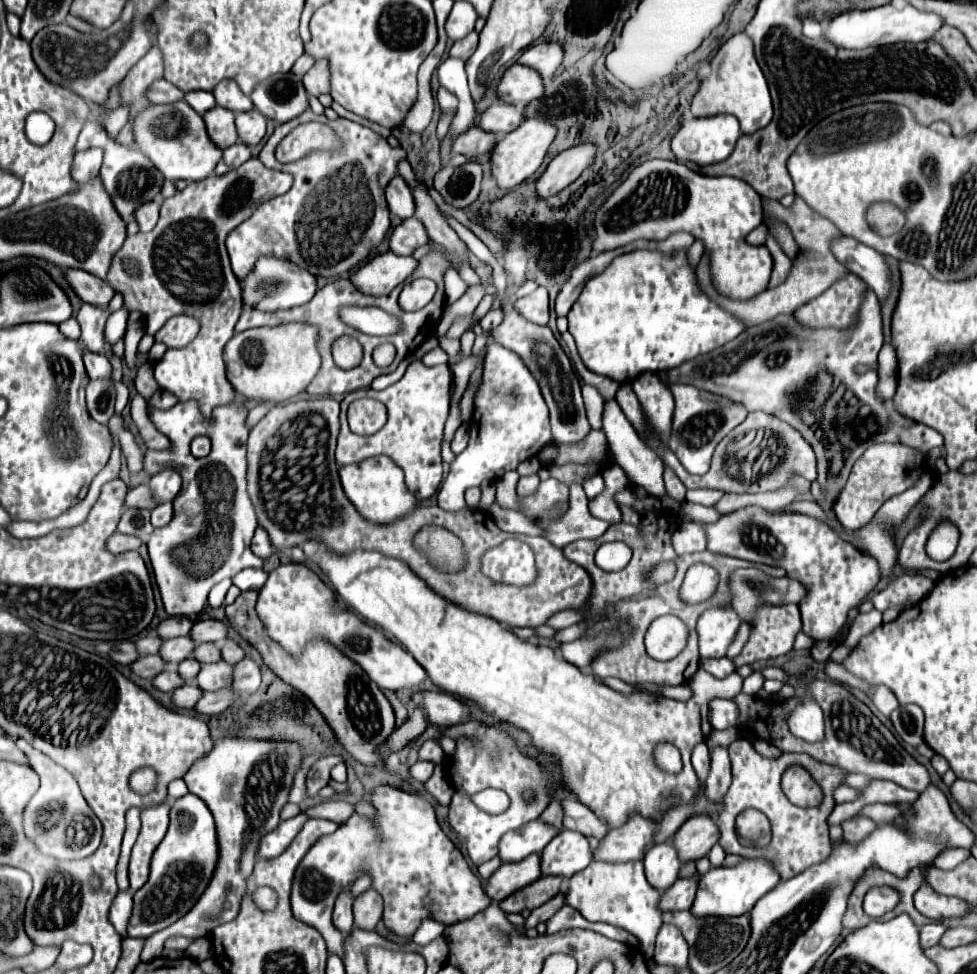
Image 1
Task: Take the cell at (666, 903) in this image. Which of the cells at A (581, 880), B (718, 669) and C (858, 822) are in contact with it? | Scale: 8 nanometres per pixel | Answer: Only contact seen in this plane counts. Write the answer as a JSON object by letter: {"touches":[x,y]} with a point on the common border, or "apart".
{"A":{"touches":[659,902]},"B":"apart","C":"apart"}

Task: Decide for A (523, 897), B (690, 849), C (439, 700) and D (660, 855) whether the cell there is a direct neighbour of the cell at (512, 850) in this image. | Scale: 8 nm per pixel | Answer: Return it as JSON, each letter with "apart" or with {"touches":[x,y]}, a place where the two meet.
{"A":"apart","B":"apart","C":"apart","D":"apart"}

